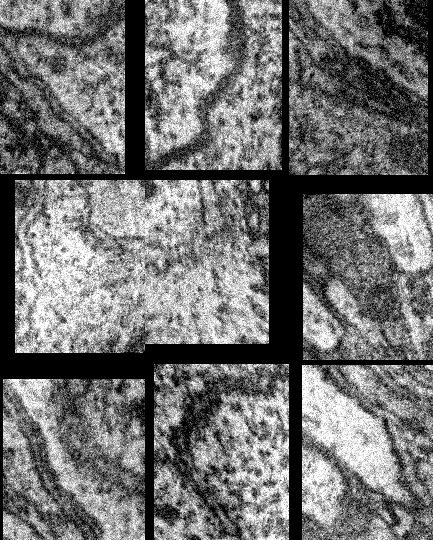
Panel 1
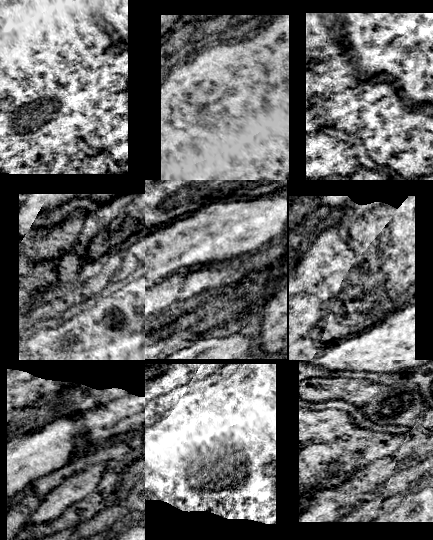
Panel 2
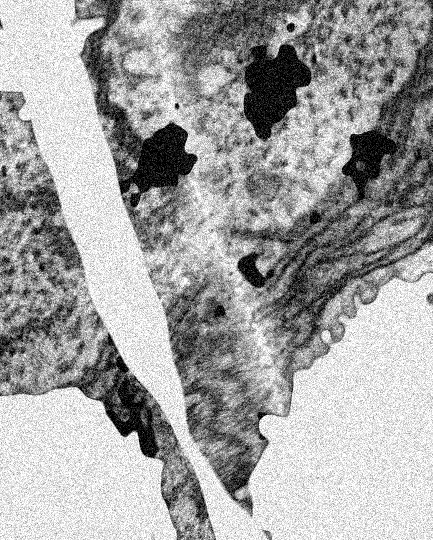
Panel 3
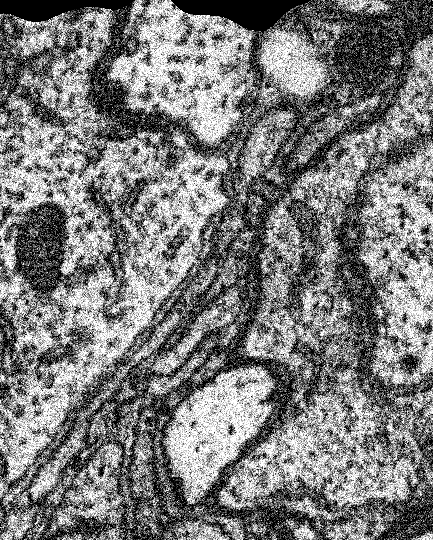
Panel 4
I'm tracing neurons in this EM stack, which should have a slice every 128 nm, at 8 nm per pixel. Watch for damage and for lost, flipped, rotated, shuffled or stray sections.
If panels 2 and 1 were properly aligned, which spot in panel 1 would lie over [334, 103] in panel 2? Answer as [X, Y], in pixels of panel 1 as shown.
[215, 154]

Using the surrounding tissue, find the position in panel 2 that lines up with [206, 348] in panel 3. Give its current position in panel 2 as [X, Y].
[29, 301]

